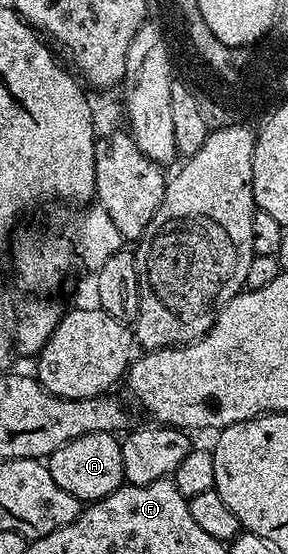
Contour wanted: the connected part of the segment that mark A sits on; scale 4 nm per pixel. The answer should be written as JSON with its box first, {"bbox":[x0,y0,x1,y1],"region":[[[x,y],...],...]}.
{"bbox":[48,432,124,502],"region":[[[88,432],[72,438],[48,457],[48,467],[56,485],[79,502],[101,499],[110,491],[121,487],[124,482],[122,445],[119,437],[112,432]]]}

